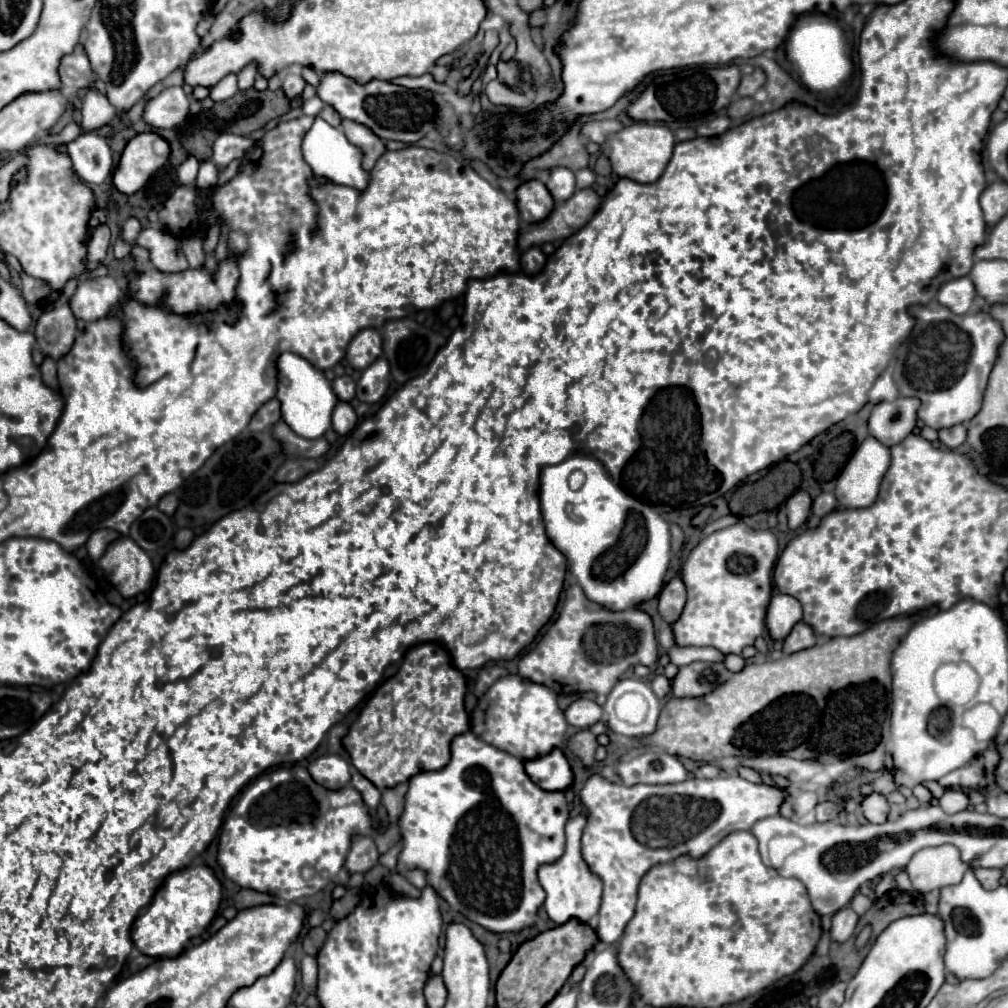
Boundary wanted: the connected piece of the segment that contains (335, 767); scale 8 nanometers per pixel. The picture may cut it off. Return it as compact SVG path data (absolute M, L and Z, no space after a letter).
M338 754L320 756L308 764L308 772L314 782L322 784L326 790L346 788L350 784L350 764Z

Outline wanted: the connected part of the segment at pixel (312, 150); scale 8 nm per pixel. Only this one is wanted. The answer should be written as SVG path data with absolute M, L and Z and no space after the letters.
M316 118L312 128L308 130L308 134L304 136L302 154L304 154L304 160L310 164L310 168L312 168L312 172L316 176L330 178L334 184L350 186L350 188L354 188L358 192L366 190L368 174L362 168L362 152L346 140L346 136L344 136L344 132L340 128L334 128L328 122L324 122L322 118Z

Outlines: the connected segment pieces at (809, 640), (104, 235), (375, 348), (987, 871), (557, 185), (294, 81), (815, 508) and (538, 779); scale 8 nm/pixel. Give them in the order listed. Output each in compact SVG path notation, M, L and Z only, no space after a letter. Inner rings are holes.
M800 622L800 624L794 626L790 636L784 640L782 652L784 654L794 654L794 652L800 652L802 648L812 648L814 644L816 644L816 636L814 636L812 628L806 626L804 622Z
M100 224L94 234L92 234L92 242L88 246L88 270L94 270L98 266L98 262L102 262L106 258L106 250L110 244L110 228L108 224Z
M374 328L360 330L348 344L346 360L352 368L364 370L382 354L382 336Z
M972 866L972 872L986 890L994 890L1000 886L1000 878L1002 878L1000 868L974 868Z
M554 168L552 174L550 174L550 180L546 182L546 188L550 190L550 194L556 200L556 204L566 202L576 190L574 172L568 170L568 168Z
M288 74L286 80L284 80L284 84L282 84L282 88L286 90L288 98L300 96L302 90L304 90L304 86L306 86L306 82L304 82L304 78L300 74Z
M824 492L824 494L820 494L820 496L814 500L814 504L812 504L812 514L818 516L818 518L822 518L822 516L830 514L836 506L838 506L838 504L836 504L836 496L834 496L832 492Z
M560 748L538 756L538 760L524 760L526 774L544 790L566 790L572 786L572 770Z

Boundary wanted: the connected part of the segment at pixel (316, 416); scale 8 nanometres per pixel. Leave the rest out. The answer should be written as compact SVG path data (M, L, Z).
M284 352L278 358L278 394L276 398L282 402L282 420L302 438L314 440L324 436L324 432L332 426L332 410L338 402L334 396L332 384L324 378L320 370L316 370L308 360L298 354Z

